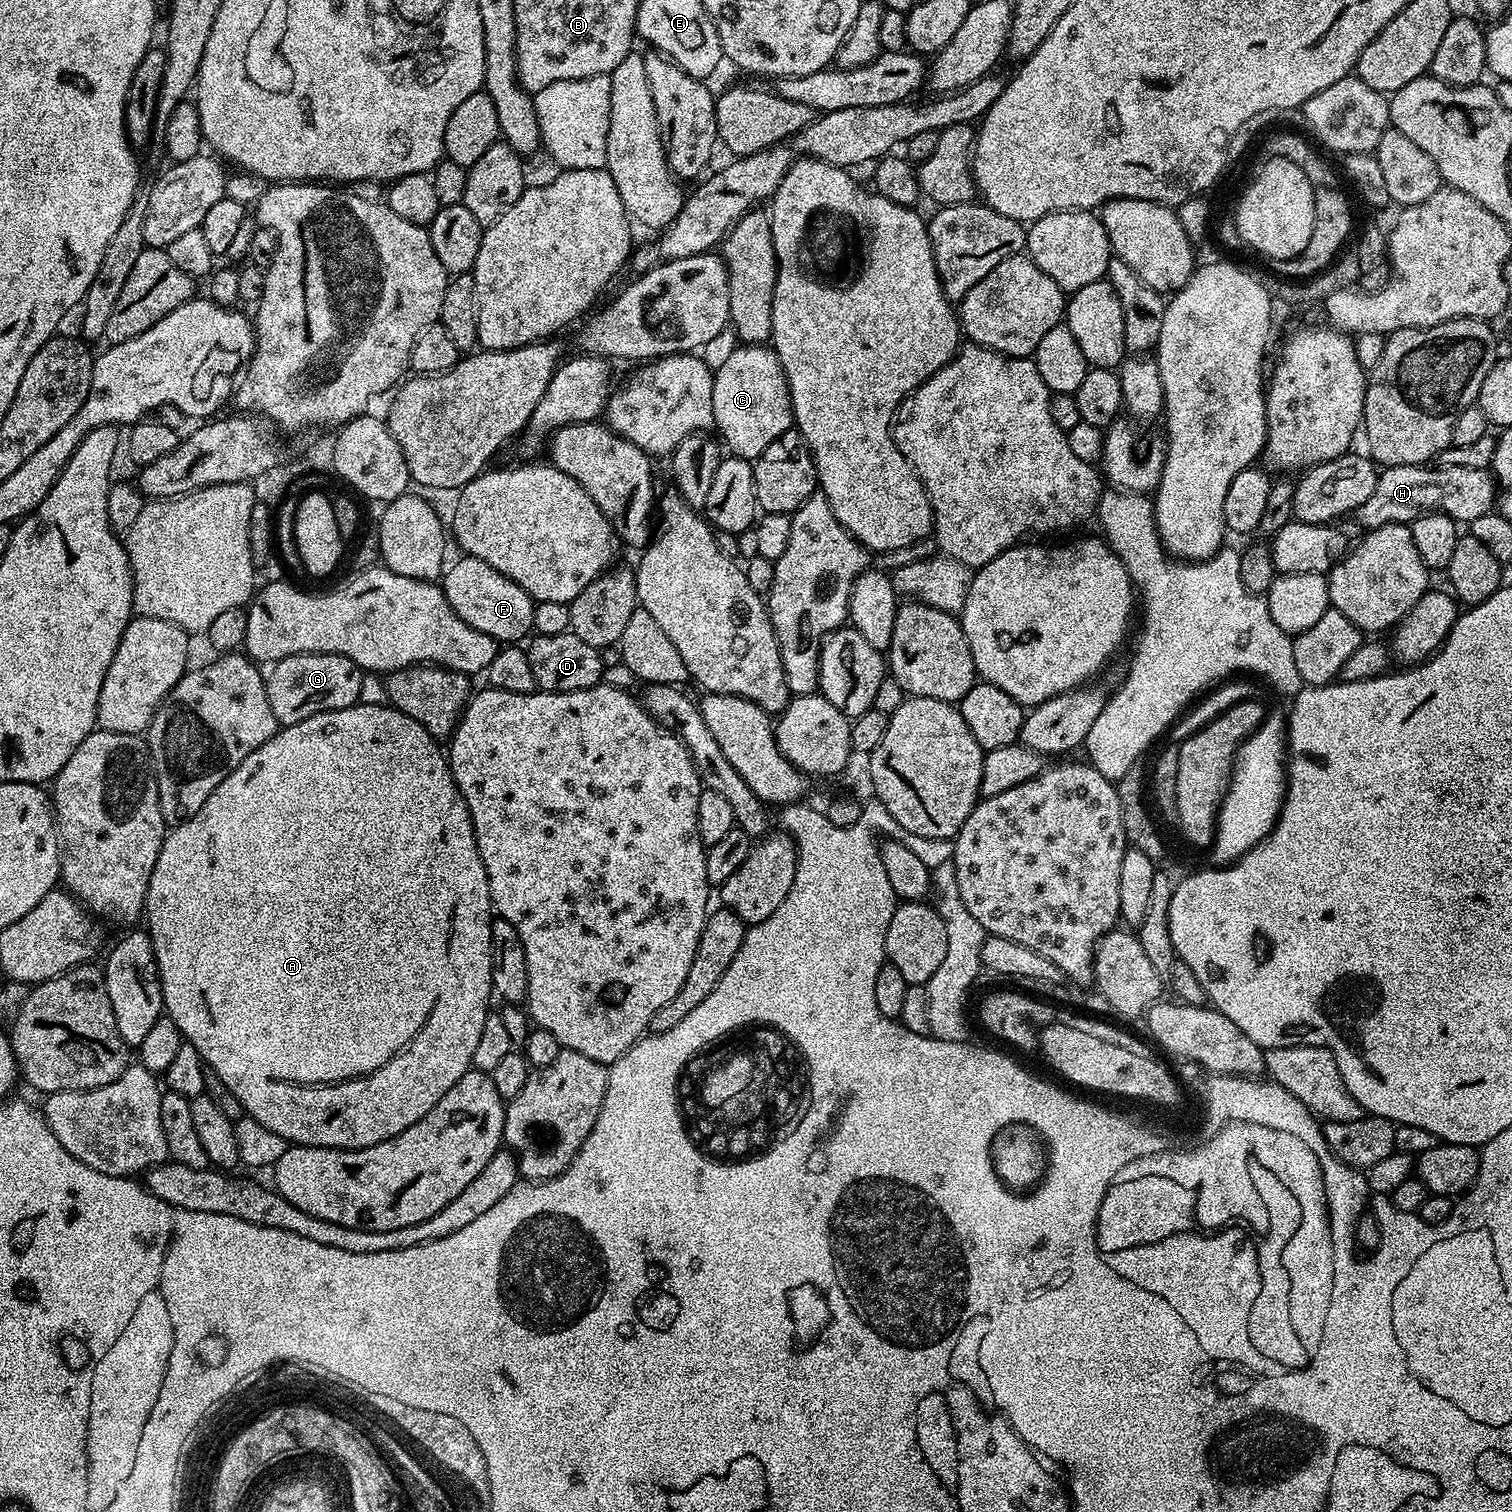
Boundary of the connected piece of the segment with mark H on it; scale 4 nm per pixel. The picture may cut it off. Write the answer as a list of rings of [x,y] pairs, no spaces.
[[[1415,464],[1384,468],[1376,477],[1374,494],[1370,494],[1370,498],[1355,510],[1354,519],[1361,524],[1361,529],[1371,530],[1387,524],[1411,525],[1426,512],[1445,512],[1451,520],[1471,522],[1493,511],[1498,485],[1487,467],[1468,468],[1460,464],[1432,467],[1436,466]]]

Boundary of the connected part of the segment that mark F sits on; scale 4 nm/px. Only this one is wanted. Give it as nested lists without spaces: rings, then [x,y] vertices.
[[[473,556],[460,558],[451,568],[452,565],[443,573],[442,587],[454,614],[458,614],[462,622],[474,626],[474,630],[482,630],[482,634],[490,634],[490,638],[498,642],[520,642],[533,631],[536,604],[522,586]]]

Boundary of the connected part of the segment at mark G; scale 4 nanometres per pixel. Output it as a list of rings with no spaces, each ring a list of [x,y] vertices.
[[[303,652],[275,661],[267,669],[264,685],[277,725],[297,724],[314,714],[342,710],[358,702],[358,689],[365,673],[350,658],[338,654]]]

